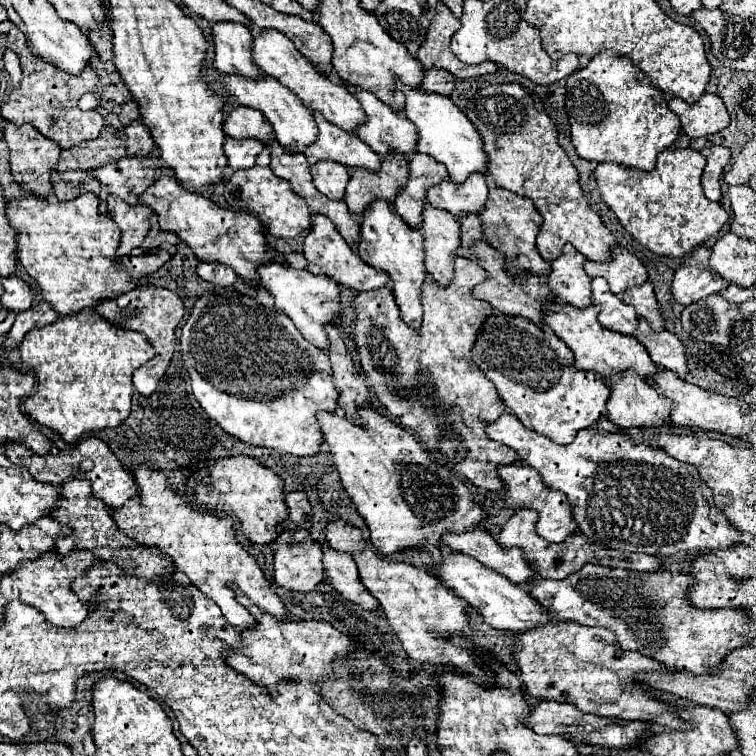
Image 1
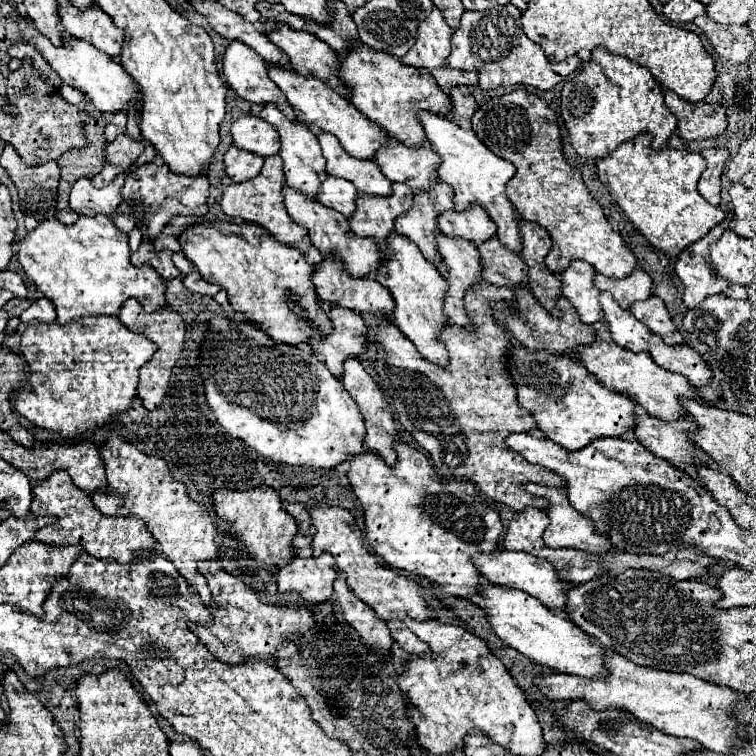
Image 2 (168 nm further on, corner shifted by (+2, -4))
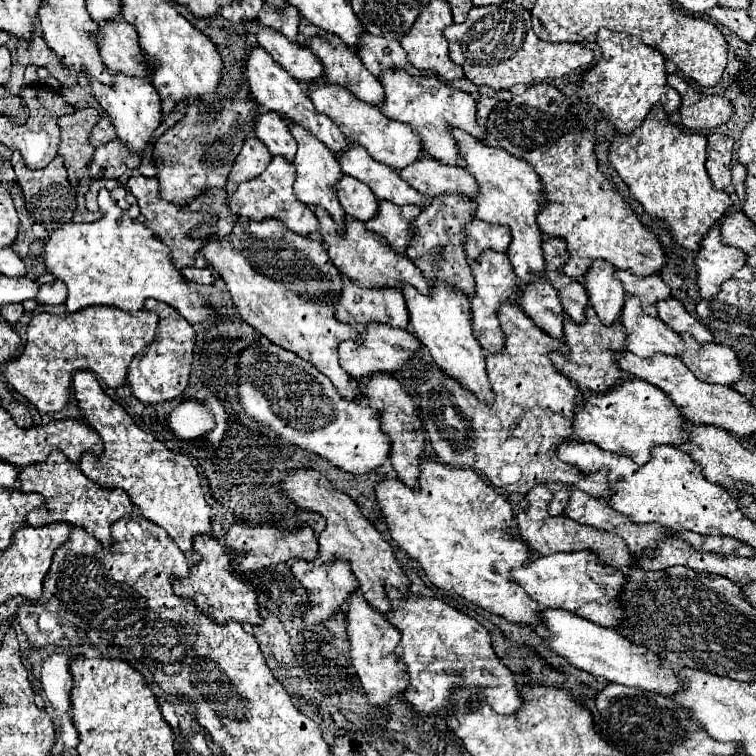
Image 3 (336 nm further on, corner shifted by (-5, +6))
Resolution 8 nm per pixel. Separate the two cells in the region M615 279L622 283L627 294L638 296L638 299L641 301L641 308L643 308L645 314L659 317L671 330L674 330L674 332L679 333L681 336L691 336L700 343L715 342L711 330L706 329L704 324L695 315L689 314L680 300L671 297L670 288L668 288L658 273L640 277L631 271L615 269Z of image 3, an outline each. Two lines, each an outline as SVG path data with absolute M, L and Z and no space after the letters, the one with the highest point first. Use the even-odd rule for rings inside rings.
M615 269L615 279L622 283L627 294L638 296L641 308L648 315L656 316L655 303L671 297L670 288L658 273L640 277L631 271Z
M666 298L655 303L656 316L681 336L691 336L697 342L715 342L711 330L706 329L695 315L689 314L677 298Z

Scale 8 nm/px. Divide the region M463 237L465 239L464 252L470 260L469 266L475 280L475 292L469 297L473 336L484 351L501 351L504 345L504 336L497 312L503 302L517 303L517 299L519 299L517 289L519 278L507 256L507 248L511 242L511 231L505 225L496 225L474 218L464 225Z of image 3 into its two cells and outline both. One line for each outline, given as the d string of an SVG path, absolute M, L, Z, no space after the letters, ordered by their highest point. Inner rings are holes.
M474 218L464 225L463 237L465 239L464 252L471 260L487 249L507 253L511 242L511 231L505 225L496 225Z
M487 249L478 257L471 259L469 266L475 280L475 292L469 297L473 336L481 344L484 351L501 351L504 345L504 336L497 318L497 312L503 302L517 303L517 299L519 299L517 289L519 278L514 272L507 253L496 252L492 249Z

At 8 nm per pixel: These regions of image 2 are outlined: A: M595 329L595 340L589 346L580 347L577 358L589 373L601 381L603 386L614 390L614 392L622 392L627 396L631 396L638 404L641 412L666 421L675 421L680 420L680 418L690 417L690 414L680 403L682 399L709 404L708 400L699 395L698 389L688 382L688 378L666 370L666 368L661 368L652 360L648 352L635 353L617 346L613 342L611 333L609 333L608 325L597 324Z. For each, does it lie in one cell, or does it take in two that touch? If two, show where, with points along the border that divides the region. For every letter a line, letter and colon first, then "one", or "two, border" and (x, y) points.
A: one

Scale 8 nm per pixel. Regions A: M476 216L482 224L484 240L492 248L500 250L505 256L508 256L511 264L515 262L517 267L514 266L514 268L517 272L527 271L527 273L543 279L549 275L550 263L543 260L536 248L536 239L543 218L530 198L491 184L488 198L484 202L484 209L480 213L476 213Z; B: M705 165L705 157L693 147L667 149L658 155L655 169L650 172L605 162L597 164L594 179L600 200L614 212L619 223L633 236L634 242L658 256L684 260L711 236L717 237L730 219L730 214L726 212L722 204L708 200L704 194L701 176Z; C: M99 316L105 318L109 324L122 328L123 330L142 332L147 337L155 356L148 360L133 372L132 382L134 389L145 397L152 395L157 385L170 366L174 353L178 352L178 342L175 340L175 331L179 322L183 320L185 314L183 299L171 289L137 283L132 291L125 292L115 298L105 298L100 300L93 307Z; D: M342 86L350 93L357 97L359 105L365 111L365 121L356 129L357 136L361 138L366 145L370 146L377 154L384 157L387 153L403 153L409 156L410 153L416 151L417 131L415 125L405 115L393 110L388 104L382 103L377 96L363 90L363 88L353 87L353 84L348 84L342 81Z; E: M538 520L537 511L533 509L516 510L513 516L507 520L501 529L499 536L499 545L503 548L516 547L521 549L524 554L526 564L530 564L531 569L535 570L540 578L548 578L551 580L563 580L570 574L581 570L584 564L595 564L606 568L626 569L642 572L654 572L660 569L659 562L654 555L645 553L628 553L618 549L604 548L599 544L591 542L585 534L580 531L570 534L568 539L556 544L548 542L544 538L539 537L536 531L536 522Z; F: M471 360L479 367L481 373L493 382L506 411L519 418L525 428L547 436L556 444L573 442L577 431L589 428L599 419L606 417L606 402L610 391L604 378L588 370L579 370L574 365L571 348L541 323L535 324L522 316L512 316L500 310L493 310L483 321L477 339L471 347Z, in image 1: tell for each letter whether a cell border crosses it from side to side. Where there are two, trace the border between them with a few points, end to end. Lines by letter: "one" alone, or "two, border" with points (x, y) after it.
A: one
B: one
C: one
D: one
E: one
F: one

